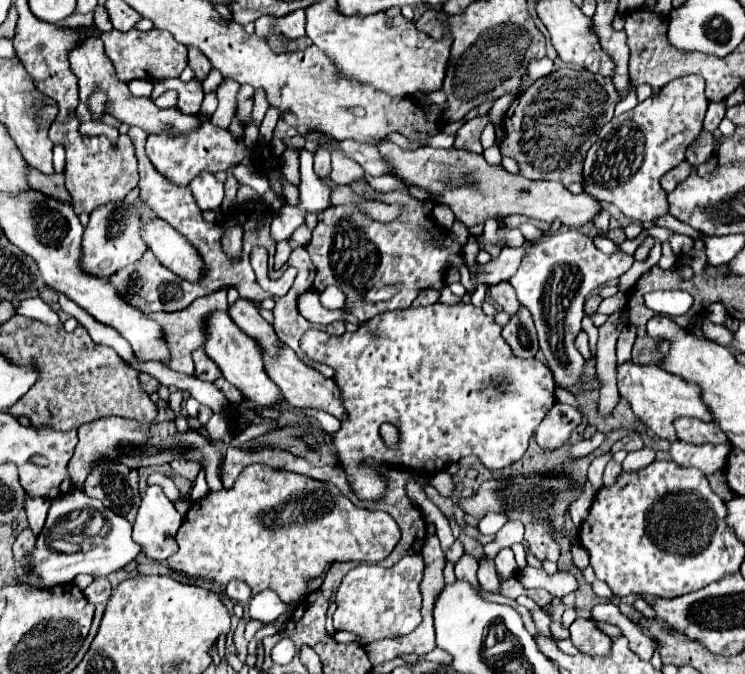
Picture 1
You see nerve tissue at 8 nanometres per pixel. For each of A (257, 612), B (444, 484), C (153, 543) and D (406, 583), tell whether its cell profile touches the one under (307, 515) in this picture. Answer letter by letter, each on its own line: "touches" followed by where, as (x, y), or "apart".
A: touches (276, 595)
B: apart
C: touches (176, 540)
D: touches (367, 563)

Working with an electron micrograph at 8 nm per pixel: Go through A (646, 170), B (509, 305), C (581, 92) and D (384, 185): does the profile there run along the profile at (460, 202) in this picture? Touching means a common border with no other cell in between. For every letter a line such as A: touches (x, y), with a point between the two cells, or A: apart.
A: touches (590, 195)
B: apart
C: touches (543, 180)
D: touches (399, 179)

